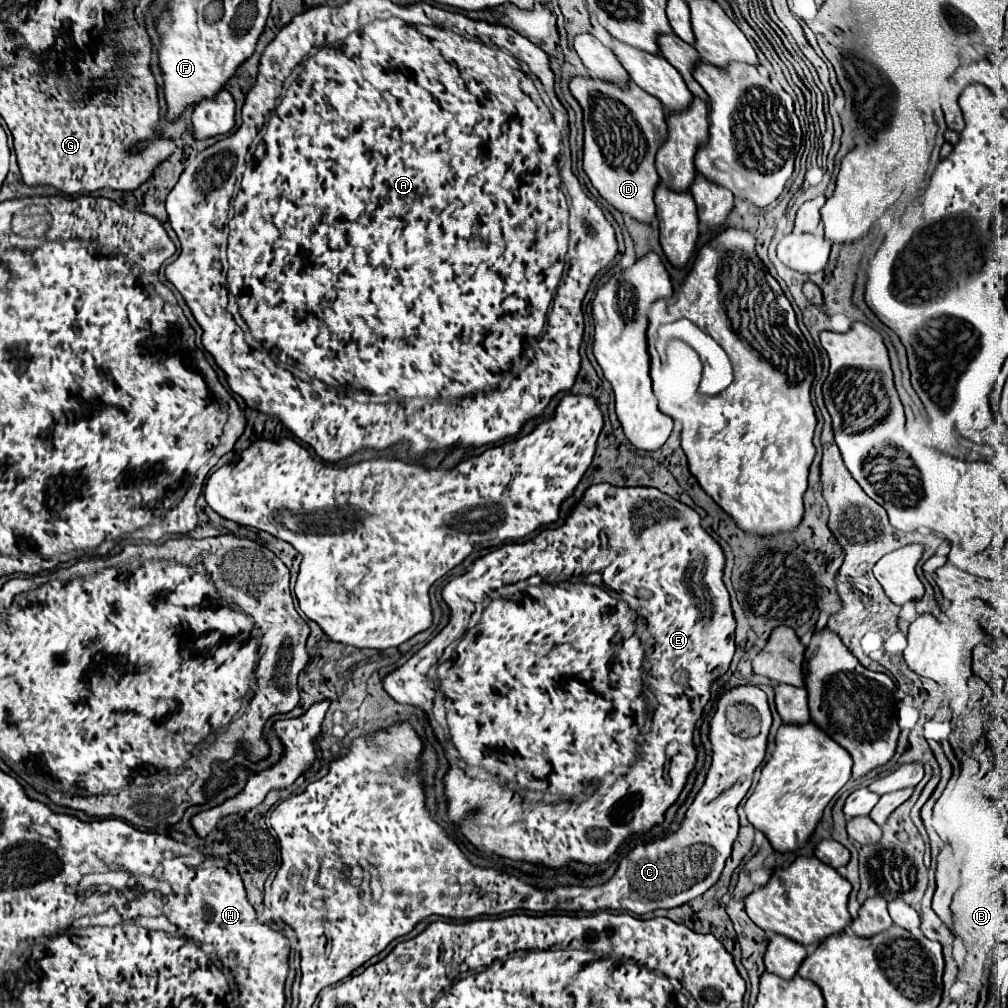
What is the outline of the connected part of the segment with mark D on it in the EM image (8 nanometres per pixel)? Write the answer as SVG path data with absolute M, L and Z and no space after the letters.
M574 77L572 95L584 109L584 171L598 193L620 213L650 225L656 217L654 193L660 185L656 173L656 151L668 137L666 115L658 99L630 83L628 89Z

